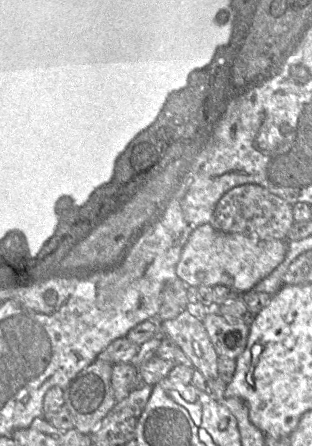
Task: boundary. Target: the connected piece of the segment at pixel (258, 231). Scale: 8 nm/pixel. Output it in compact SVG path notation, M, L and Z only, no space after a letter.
M243 184L227 191L217 202L211 224L219 231L259 239L287 240L294 224L292 205L258 184Z

